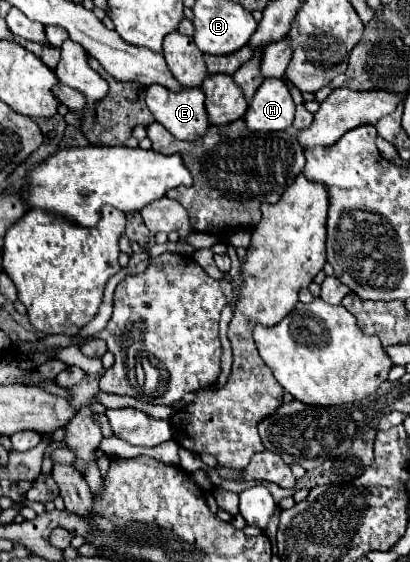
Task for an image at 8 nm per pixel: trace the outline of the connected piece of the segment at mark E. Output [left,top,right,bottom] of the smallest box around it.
[145,85,209,141]

